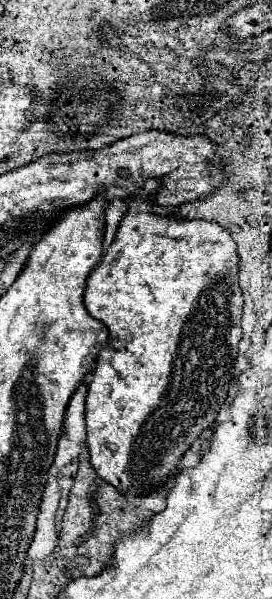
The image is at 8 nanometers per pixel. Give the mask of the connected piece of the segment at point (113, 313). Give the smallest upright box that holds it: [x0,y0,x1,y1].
[84,178,244,494]

